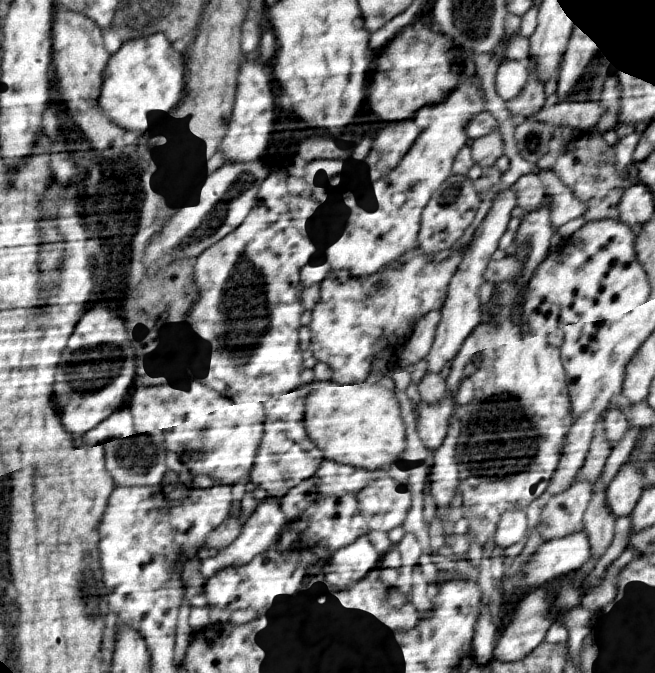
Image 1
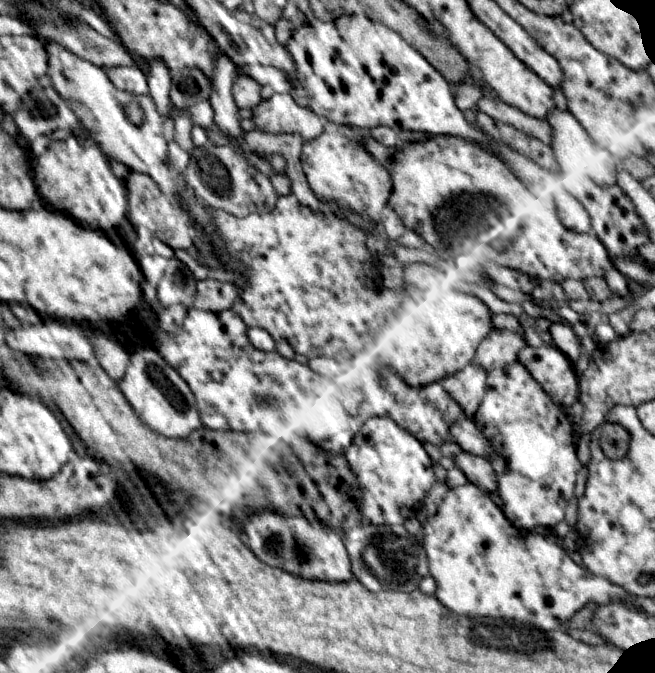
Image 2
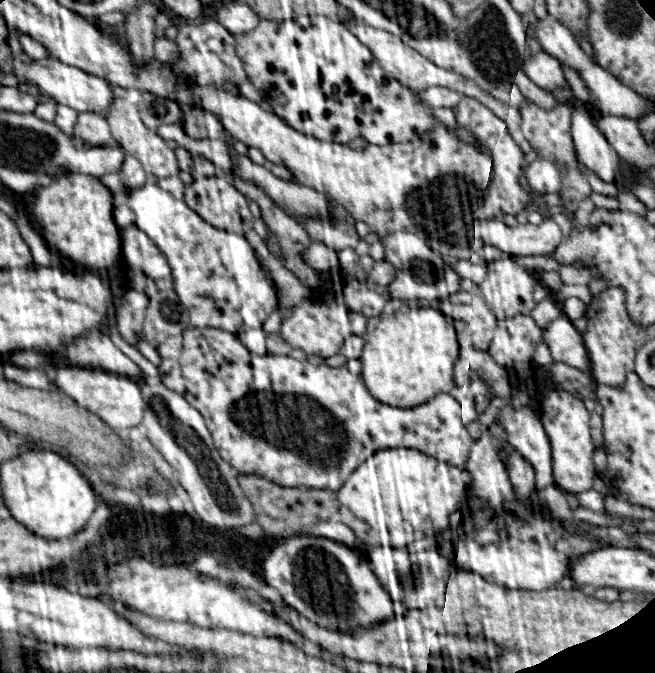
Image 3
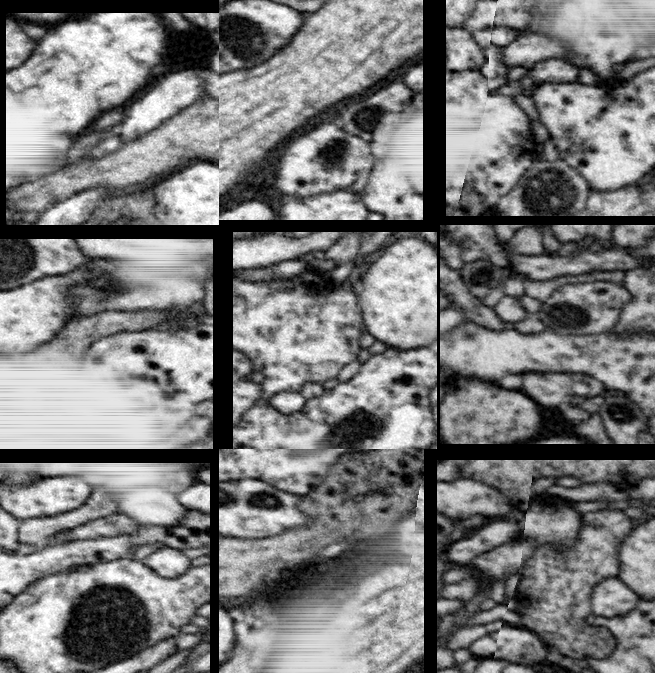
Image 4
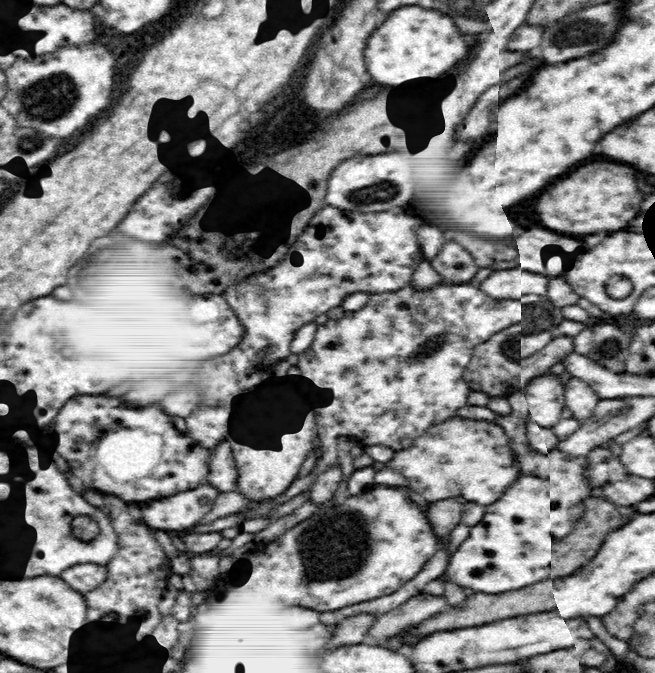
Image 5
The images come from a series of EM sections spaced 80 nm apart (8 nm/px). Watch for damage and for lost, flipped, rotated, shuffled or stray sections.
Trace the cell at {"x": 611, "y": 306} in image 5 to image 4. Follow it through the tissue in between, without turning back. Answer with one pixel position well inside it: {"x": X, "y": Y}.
{"x": 640, "y": 365}

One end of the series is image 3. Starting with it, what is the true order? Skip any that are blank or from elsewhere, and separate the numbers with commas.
3, 1, 4, 2, 5

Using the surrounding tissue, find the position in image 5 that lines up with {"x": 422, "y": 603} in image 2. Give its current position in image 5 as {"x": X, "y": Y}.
{"x": 52, "y": 280}

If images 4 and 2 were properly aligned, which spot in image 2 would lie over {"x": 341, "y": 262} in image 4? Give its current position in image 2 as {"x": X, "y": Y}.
{"x": 397, "y": 279}

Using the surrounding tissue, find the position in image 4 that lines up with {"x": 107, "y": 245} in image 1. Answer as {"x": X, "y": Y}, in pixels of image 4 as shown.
{"x": 346, "y": 578}

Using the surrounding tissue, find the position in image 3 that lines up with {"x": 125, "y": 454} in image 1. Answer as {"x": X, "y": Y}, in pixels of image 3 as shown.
{"x": 413, "y": 588}

